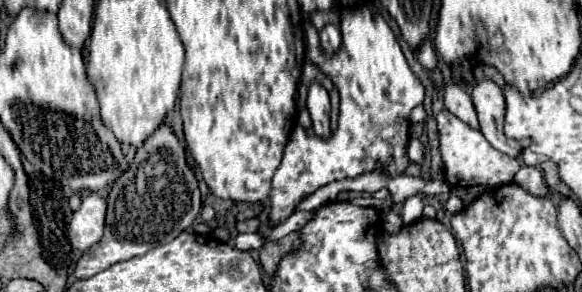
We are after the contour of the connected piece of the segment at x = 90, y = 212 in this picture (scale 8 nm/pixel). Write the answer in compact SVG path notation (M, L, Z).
M90 193L82 199L82 207L72 215L68 239L74 249L86 251L104 235L104 217L106 217L108 201L98 195Z

